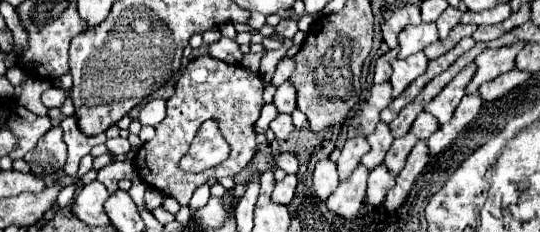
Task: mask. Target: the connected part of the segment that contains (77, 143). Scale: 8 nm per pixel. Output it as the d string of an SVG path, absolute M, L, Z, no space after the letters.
M74 116L62 118L60 128L64 130L64 142L68 146L68 158L66 158L66 164L64 164L64 172L68 176L74 176L78 172L80 158L86 156L96 144L104 144L107 141L107 137L106 134L100 134L100 136L82 134Z

